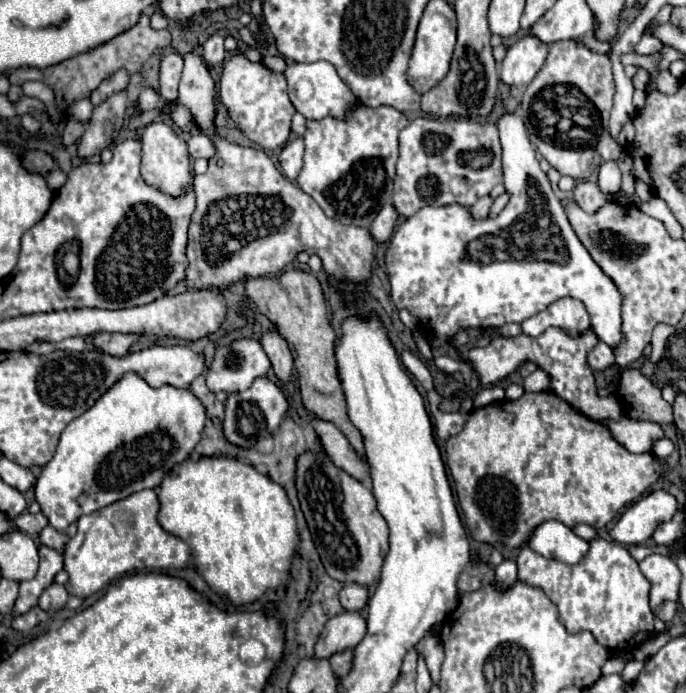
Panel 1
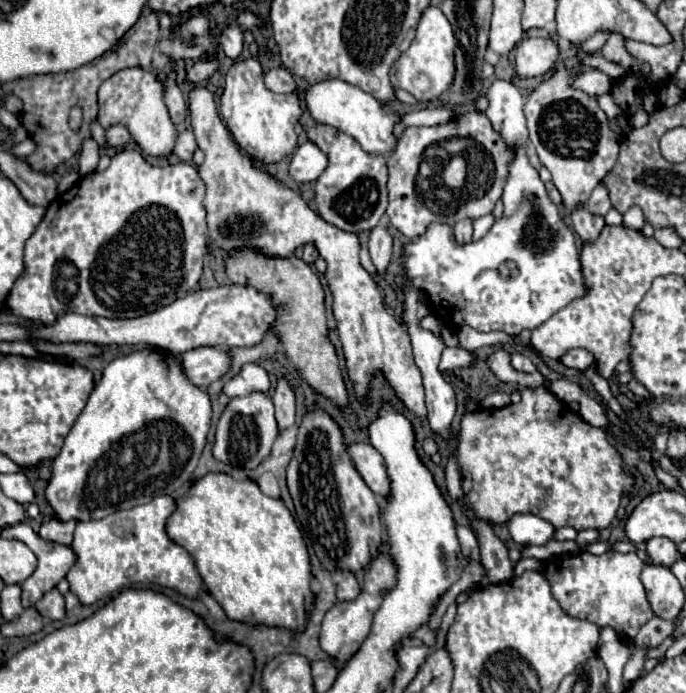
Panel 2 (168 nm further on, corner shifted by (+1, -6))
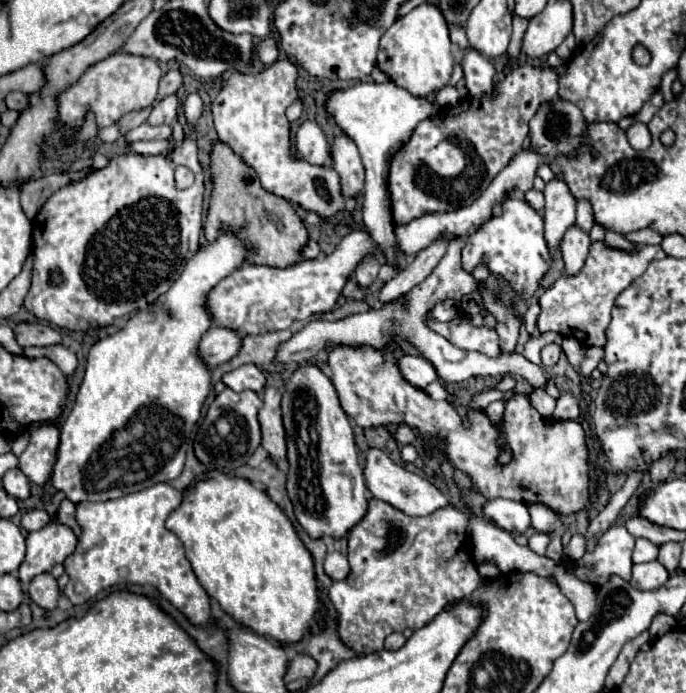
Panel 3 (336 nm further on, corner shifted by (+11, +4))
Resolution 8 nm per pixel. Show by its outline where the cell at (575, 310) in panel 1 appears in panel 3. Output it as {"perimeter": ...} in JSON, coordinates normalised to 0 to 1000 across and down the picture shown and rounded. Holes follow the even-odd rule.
{"perimeter":[[[864,349],[859,358],[856,378],[844,398],[818,398],[786,433],[789,453],[786,453],[786,476],[800,479],[809,476],[821,488],[841,488],[853,499],[879,499],[882,496],[882,473],[891,462],[891,444],[897,430],[926,404],[931,401],[946,378],[964,375],[972,367],[964,355],[929,355],[920,364],[885,358],[879,349]]]}

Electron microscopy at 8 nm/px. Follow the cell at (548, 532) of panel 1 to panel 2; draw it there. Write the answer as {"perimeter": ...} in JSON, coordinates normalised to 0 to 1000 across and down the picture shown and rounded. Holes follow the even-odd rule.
{"perimeter":[[[751,742],[739,759],[745,776],[759,788],[792,788],[806,779],[809,771],[809,762],[797,750],[777,742]]]}

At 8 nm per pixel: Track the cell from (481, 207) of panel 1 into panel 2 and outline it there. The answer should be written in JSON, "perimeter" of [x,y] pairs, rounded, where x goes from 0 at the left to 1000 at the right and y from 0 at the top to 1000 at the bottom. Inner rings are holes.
{"perimeter":[[[678,315],[675,320],[666,320],[663,329],[660,329],[660,338],[663,338],[663,346],[666,349],[684,349],[690,343],[690,317],[687,315]]]}

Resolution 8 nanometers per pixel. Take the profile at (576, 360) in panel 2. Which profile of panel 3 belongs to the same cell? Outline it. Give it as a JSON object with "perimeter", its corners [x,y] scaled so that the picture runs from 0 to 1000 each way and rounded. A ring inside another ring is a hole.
{"perimeter":[[[797,496],[792,505],[789,505],[789,519],[792,519],[792,528],[800,531],[800,528],[809,528],[812,519],[818,514],[818,499],[815,496]]]}

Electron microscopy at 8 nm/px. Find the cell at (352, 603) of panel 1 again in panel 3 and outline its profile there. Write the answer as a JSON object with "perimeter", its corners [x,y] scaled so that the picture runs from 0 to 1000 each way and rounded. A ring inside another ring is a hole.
{"perimeter":[[[477,797],[477,805],[474,805],[474,825],[483,837],[500,837],[506,828],[509,828],[509,811],[506,811],[506,802],[500,797]]]}

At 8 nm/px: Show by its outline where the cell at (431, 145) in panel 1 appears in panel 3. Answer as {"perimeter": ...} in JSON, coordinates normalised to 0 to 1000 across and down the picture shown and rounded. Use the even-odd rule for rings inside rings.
{"perimeter":[[[771,89],[748,95],[739,110],[722,118],[722,136],[701,144],[672,144],[663,153],[649,153],[646,176],[643,165],[617,173],[599,202],[573,222],[567,237],[567,283],[570,309],[576,323],[593,323],[625,306],[657,306],[692,291],[701,277],[716,266],[716,260],[742,237],[742,231],[762,214],[771,193],[771,173],[780,167],[783,156],[812,136],[815,118],[806,98],[777,95]]]}

